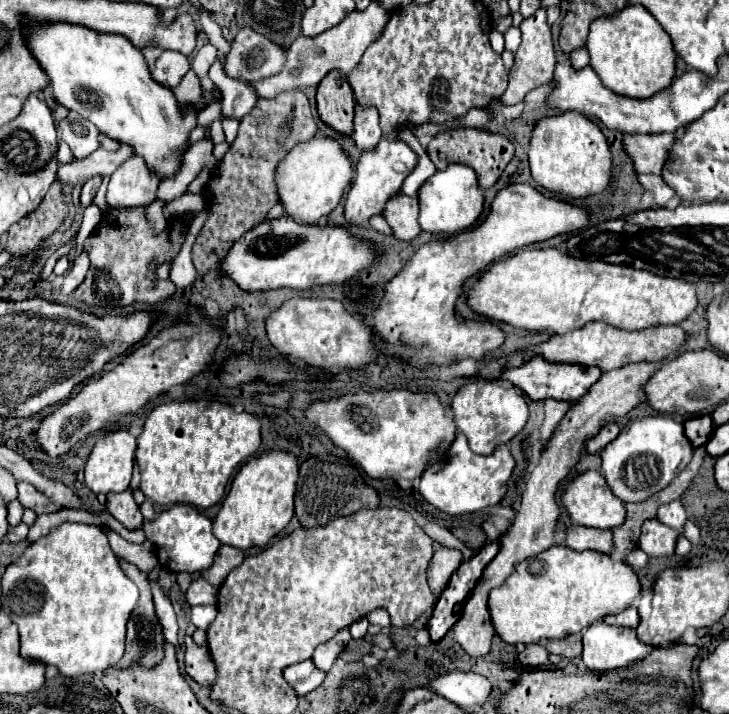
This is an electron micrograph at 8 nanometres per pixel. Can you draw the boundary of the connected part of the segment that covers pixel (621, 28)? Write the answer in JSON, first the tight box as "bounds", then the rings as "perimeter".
{"bounds":[586,6,676,98],"perimeter":[[[626,6],[622,10],[618,10],[612,16],[600,16],[598,20],[594,20],[590,24],[590,34],[588,34],[588,42],[586,48],[590,52],[590,66],[594,68],[594,72],[600,76],[602,84],[606,88],[610,88],[616,94],[622,96],[630,96],[630,98],[648,98],[652,96],[656,90],[666,88],[676,72],[676,52],[674,46],[670,42],[670,36],[664,32],[664,28],[656,22],[656,18],[644,8],[644,6]]]}

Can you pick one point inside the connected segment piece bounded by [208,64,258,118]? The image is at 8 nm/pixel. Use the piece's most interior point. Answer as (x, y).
(239, 97)

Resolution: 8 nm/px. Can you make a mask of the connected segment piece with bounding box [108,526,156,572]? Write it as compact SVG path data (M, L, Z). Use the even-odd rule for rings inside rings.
M108 526L108 540L110 540L110 546L114 550L116 556L120 556L122 560L128 560L130 564L138 566L140 570L144 572L152 572L154 570L154 546L152 542L144 542L144 544L130 544L126 542L120 534L116 534L110 526Z

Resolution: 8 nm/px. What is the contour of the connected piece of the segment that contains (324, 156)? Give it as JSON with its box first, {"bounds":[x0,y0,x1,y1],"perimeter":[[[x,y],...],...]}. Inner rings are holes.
{"bounds":[276,136,354,224],"perimeter":[[[318,136],[292,148],[292,152],[288,152],[288,156],[280,162],[276,174],[278,196],[280,202],[286,206],[286,214],[312,224],[328,216],[338,206],[346,186],[352,184],[354,174],[354,164],[342,144],[336,138]]]}

